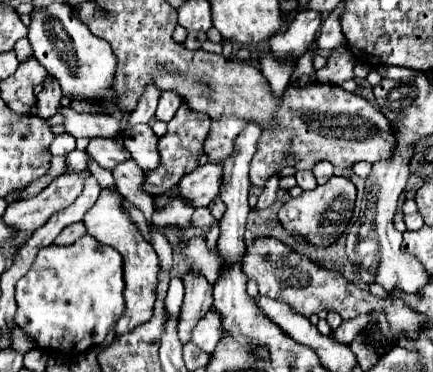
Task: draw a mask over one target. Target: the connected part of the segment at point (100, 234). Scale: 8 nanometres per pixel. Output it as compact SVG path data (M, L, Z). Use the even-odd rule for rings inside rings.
M102 190L96 204L84 216L84 226L86 226L88 234L94 236L100 244L116 248L124 258L124 282L126 282L124 300L126 300L126 308L124 308L122 318L118 320L118 328L116 328L118 334L128 332L134 326L140 326L146 320L150 320L152 310L154 310L154 300L156 300L156 274L160 270L160 262L158 262L158 256L156 256L152 244L148 244L142 238L140 230L130 222L130 216L122 208L120 202L122 202L122 196L118 192Z

